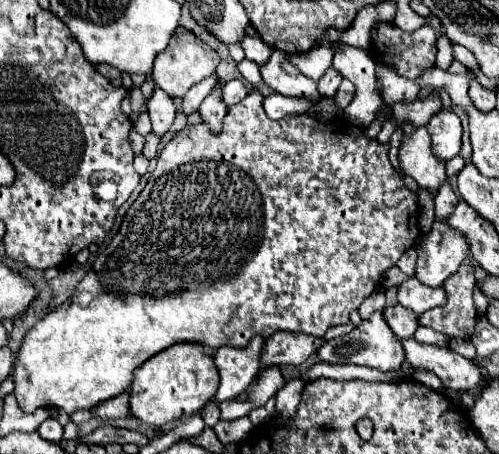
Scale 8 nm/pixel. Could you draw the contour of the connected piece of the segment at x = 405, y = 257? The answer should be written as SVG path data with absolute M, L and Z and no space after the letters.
M414 248L406 250L406 252L402 254L402 258L398 260L396 266L398 266L406 276L414 276L414 272L416 272L416 250L414 250Z

